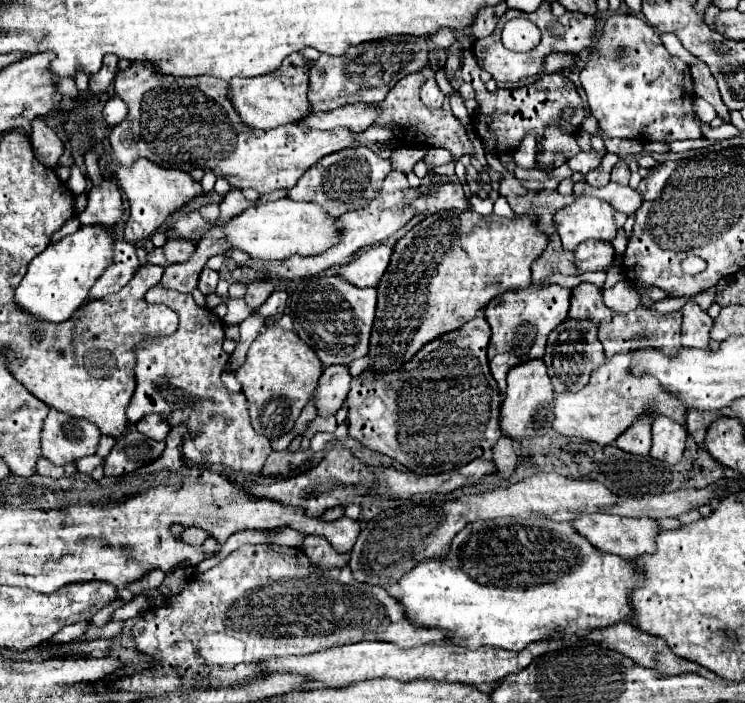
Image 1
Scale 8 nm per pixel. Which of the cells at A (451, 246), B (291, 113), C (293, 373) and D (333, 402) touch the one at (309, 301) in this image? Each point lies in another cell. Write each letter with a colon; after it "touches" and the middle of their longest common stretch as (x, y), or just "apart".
A: touches (373, 320)
B: apart
C: touches (309, 347)
D: touches (335, 364)

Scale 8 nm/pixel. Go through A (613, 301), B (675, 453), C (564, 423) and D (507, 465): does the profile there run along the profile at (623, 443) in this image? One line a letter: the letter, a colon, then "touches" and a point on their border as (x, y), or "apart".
A: apart
B: touches (650, 438)
C: touches (633, 424)
D: apart

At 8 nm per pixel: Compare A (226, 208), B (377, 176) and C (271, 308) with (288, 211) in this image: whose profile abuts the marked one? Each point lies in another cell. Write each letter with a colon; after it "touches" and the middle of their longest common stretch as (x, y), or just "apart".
A: touches (240, 213)
B: touches (314, 203)
C: apart

